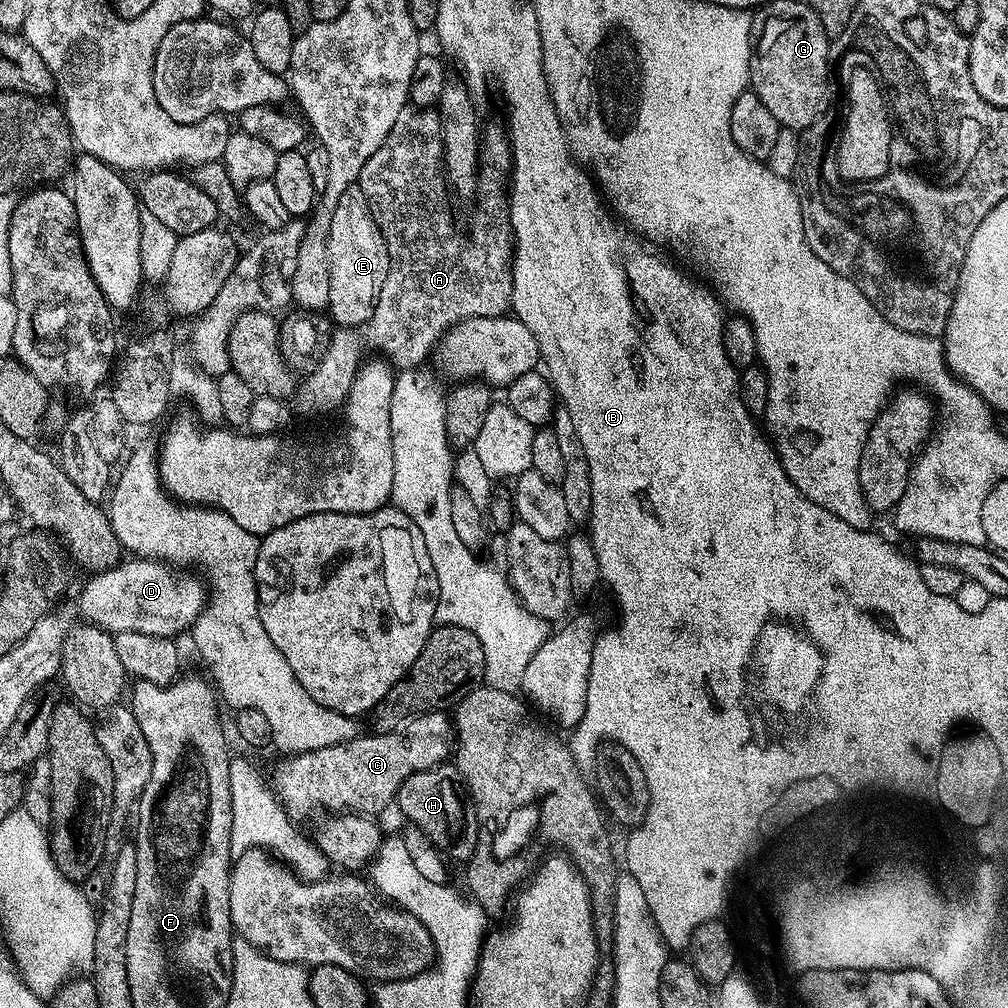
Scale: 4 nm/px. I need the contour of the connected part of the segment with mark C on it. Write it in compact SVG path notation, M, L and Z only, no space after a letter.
M443 711L439 712L424 712L420 716L413 716L411 720L406 724L400 725L400 727L394 729L392 732L381 732L379 734L361 734L350 742L342 742L338 746L326 746L322 750L317 752L301 752L297 754L289 755L281 762L280 768L276 768L272 772L272 778L270 776L270 787L272 792L276 794L281 806L285 810L285 814L289 816L292 821L301 822L307 818L311 812L316 812L319 808L329 808L329 813L332 814L376 814L374 812L380 812L387 804L391 805L396 799L396 792L402 786L402 782L406 782L406 778L410 778L412 774L418 774L424 770L430 770L431 768L441 767L445 763L444 759L451 757L454 752L454 724L451 719L448 720Z

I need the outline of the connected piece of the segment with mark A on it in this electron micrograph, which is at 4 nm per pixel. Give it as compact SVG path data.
M406 110L398 118L398 122L394 122L394 126L390 130L390 134L386 138L386 142L382 142L382 146L378 146L378 150L374 150L372 157L366 162L366 166L362 166L362 174L358 181L358 187L362 190L362 194L366 198L366 202L372 211L374 222L378 226L378 230L382 234L382 238L386 242L386 250L388 251L388 273L386 274L386 282L382 286L382 294L378 294L378 302L376 309L366 325L368 331L368 340L374 347L380 348L379 355L387 360L389 365L396 370L412 370L420 364L424 359L433 355L434 349L439 345L441 338L449 328L453 328L458 322L469 320L470 318L478 318L479 316L503 316L512 307L512 273L510 271L510 257L514 251L513 241L510 239L510 232L503 223L495 224L494 221L488 220L485 224L476 224L472 228L472 240L468 240L464 245L460 245L458 241L452 237L452 220L448 217L448 212L444 209L444 194L446 195L445 178L443 174L443 142L440 134L440 120L437 113L432 110Z

